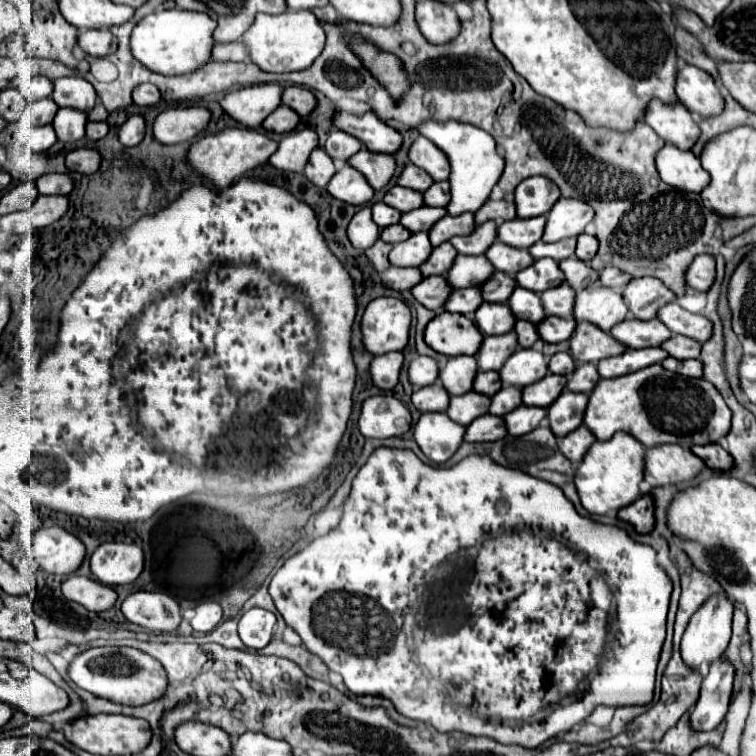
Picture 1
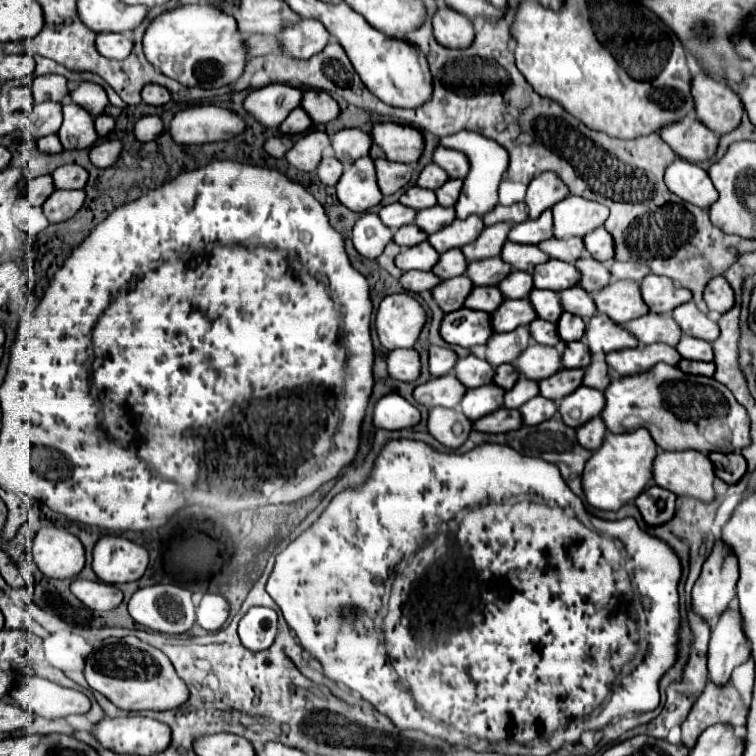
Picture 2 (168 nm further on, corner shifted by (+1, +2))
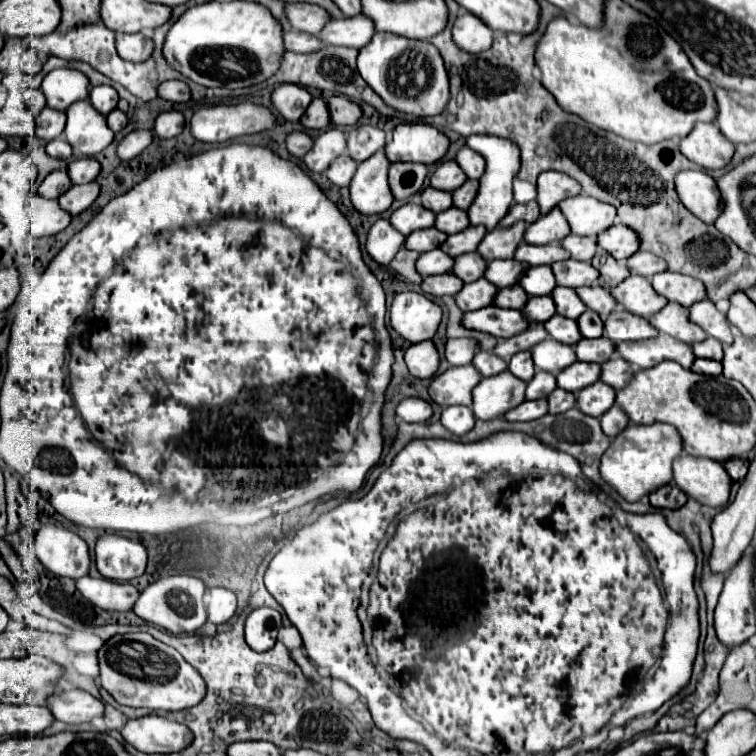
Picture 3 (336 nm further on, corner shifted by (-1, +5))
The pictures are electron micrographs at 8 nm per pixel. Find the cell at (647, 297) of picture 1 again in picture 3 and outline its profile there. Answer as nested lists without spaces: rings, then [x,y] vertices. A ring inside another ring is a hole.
[[[672,271],[656,273],[652,279],[652,287],[656,289],[658,295],[666,297],[668,301],[680,303],[684,307],[690,307],[692,303],[704,299],[706,293],[704,285],[700,285],[700,281],[696,281],[694,277]]]

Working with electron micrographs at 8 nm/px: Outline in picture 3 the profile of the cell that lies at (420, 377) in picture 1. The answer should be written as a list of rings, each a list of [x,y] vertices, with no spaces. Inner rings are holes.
[[[448,339],[446,343],[446,361],[456,367],[456,365],[468,365],[478,351],[478,341],[476,339]]]

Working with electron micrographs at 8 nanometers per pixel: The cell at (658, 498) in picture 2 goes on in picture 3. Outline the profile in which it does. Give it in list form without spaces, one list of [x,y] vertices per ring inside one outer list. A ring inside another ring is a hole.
[[[668,483],[668,485],[652,491],[648,495],[648,499],[650,499],[650,505],[656,509],[680,509],[688,497],[674,483]]]

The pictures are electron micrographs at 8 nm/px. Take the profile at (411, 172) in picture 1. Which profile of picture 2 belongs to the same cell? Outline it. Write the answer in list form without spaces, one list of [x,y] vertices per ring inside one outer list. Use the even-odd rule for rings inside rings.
[[[428,164],[418,176],[418,186],[428,190],[438,190],[442,184],[446,184],[446,180],[448,180],[446,170],[438,168],[438,164]]]

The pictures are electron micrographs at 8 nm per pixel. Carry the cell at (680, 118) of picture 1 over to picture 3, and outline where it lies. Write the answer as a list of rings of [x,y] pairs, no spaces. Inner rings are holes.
[[[696,123],[692,133],[682,137],[678,145],[684,157],[706,169],[726,167],[734,155],[734,145],[720,133],[720,129],[716,129],[714,123]]]

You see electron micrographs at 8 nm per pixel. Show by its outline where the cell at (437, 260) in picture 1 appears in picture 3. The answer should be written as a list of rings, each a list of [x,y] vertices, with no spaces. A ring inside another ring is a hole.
[[[464,253],[454,259],[452,273],[456,277],[460,277],[464,283],[470,283],[484,275],[484,265],[486,265],[486,261],[478,253]]]

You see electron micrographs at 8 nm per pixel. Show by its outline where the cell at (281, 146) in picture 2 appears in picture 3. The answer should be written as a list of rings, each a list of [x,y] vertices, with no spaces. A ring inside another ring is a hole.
[[[294,131],[286,137],[286,149],[294,157],[302,157],[310,147],[312,147],[312,139],[302,131]]]

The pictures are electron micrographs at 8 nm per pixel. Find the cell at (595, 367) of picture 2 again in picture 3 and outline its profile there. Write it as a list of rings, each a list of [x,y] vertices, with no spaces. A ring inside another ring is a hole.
[[[612,353],[612,357],[610,357],[606,363],[602,363],[600,367],[602,367],[600,381],[608,383],[608,385],[614,387],[614,389],[624,387],[626,381],[628,381],[628,379],[632,377],[632,373],[634,373],[634,369],[632,369],[622,357],[614,357],[614,353]]]

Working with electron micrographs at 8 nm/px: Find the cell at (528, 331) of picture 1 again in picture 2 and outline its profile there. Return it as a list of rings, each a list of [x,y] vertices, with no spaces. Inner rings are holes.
[[[536,318],[530,324],[530,334],[532,334],[532,340],[536,340],[538,344],[558,346],[562,342],[560,336],[558,336],[558,330],[556,330],[556,324],[546,322],[546,320],[540,320],[540,318]]]

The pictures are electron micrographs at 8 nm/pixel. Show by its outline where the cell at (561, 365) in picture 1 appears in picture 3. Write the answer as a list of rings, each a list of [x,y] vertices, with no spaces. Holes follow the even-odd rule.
[[[606,337],[600,339],[582,339],[574,347],[578,361],[588,361],[588,363],[604,363],[612,353],[614,345]]]

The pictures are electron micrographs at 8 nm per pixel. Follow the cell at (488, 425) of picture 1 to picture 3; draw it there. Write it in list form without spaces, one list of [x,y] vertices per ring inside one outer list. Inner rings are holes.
[[[536,399],[536,401],[524,401],[516,409],[510,409],[502,419],[506,421],[534,421],[546,415],[546,401]]]

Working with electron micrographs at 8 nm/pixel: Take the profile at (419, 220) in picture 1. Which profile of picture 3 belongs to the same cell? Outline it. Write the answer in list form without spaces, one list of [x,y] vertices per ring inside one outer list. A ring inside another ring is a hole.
[[[450,207],[442,213],[438,213],[436,223],[434,223],[434,227],[440,229],[442,233],[446,233],[446,235],[452,235],[452,233],[456,233],[456,231],[468,227],[468,225],[470,225],[470,221],[468,221],[466,211],[456,209],[456,207]]]

